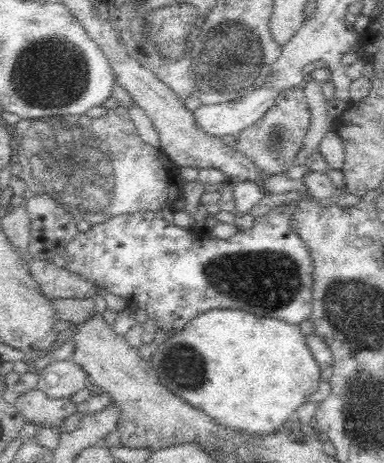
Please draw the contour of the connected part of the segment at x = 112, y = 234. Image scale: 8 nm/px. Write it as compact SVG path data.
M173 208L169 210L159 210L159 212L127 212L127 214L117 214L113 218L107 218L99 224L95 224L91 230L87 230L85 234L79 234L65 250L63 258L67 260L67 268L73 270L73 272L79 272L87 278L91 278L93 282L97 282L101 288L105 288L107 292L115 294L115 296L121 296L121 298L127 298L129 306L131 308L141 308L147 312L147 316L157 316L157 322L159 322L159 328L165 328L169 330L169 334L173 334L175 330L181 330L193 316L205 312L205 310L211 310L211 308L237 308L237 310L247 310L247 312L253 312L257 316L267 316L267 318L279 318L281 322L289 322L293 326L299 326L301 322L305 322L311 312L313 312L313 304L311 304L311 258L309 258L309 250L305 248L305 244L291 232L289 224L287 224L287 216L283 214L281 208L275 208L271 210L267 216L261 216L261 218L255 218L255 226L251 230L245 230L227 240L217 240L217 238L203 238L203 224L197 224L189 230L185 228L179 228L177 224L173 224Z

